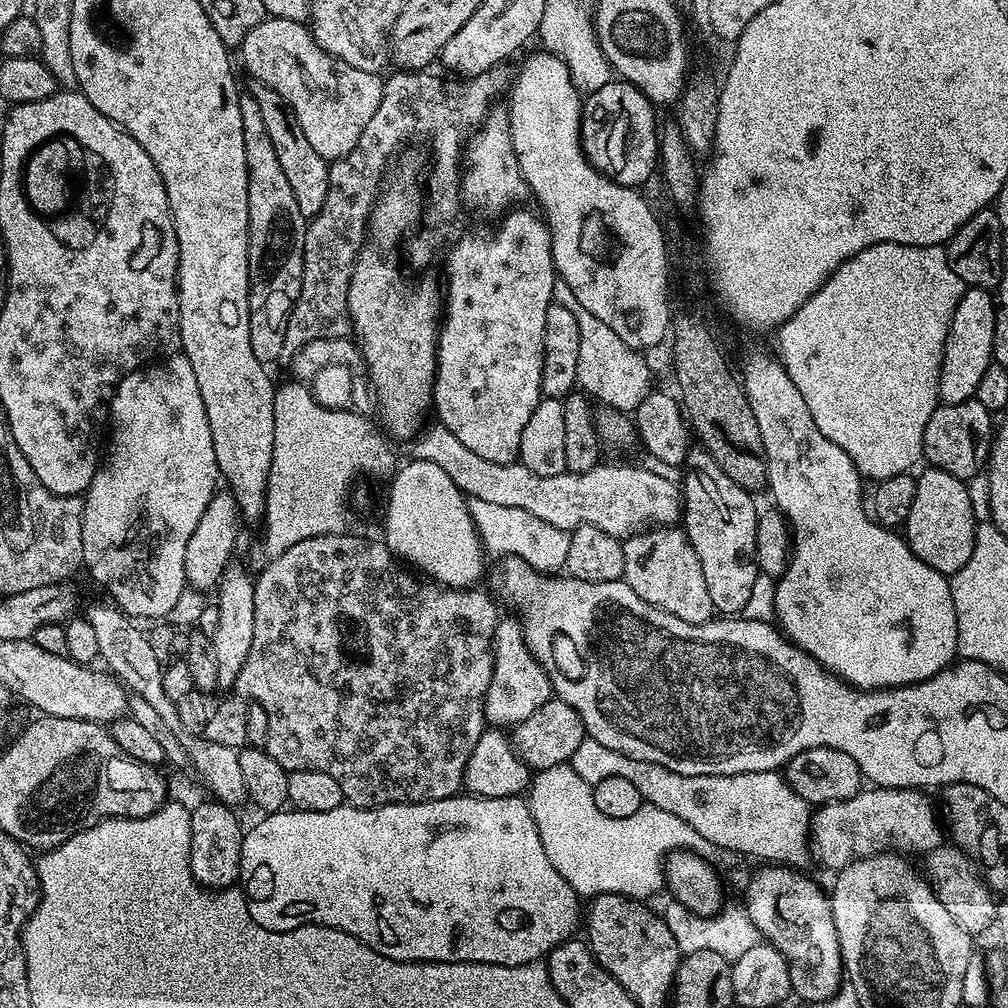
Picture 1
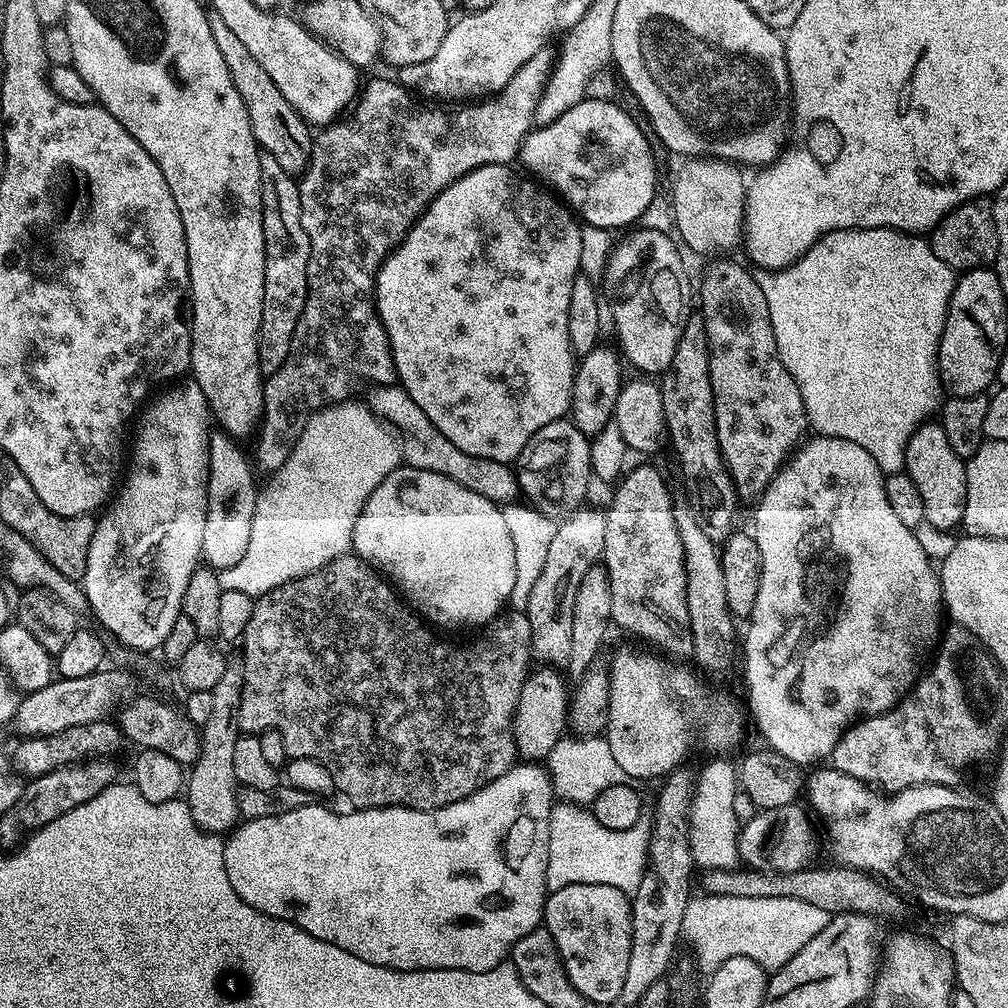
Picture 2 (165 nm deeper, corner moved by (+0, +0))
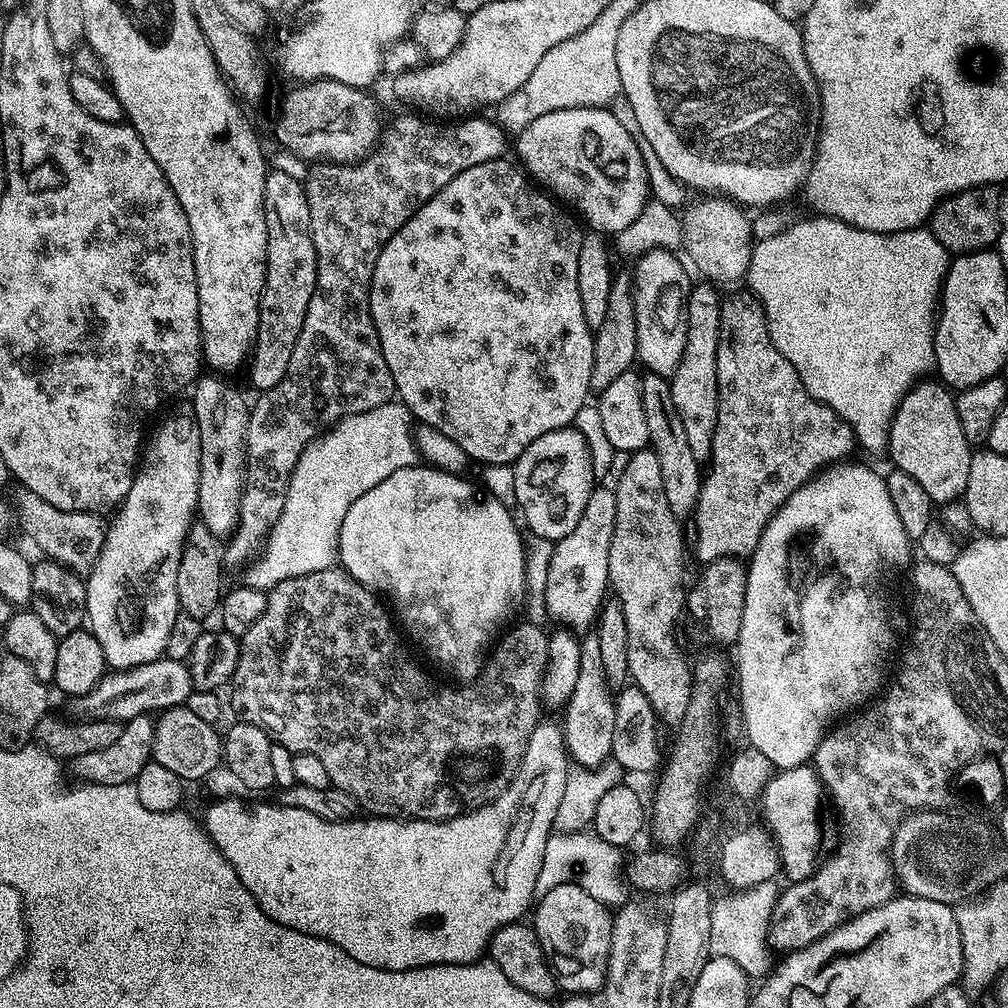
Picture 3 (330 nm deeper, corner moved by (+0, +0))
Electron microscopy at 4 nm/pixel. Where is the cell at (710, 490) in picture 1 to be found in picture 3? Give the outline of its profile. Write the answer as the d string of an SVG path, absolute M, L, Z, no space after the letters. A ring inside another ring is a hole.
M693 283L688 289L686 346L670 383L678 418L682 418L686 439L690 441L690 451L704 462L712 453L714 426L718 422L718 330L722 322L722 292L715 283L699 283Z

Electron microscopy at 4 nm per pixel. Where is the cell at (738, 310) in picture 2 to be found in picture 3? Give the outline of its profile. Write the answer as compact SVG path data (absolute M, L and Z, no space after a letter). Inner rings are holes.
M750 290L743 291L736 292L733 296L725 295L722 300L722 322L718 330L718 422L714 426L712 453L708 455L706 461L706 471L703 473L700 481L700 497L696 503L696 511L694 513L696 541L693 544L691 541L690 544L691 551L692 548L696 551L697 558L701 560L699 563L704 566L714 560L751 557L752 551L758 546L760 535L764 533L766 526L770 522L770 518L774 518L774 514L784 503L802 485L811 481L817 474L823 473L829 466L836 466L841 462L847 461L849 459L847 456L852 451L857 451L858 448L856 434L852 427L837 412L830 410L830 406L826 406L821 400L809 394L802 382L802 378L798 378L798 370L794 370L794 366L781 354L778 346L774 346L774 342L770 338L768 323L766 322L764 305L760 303L759 298Z

